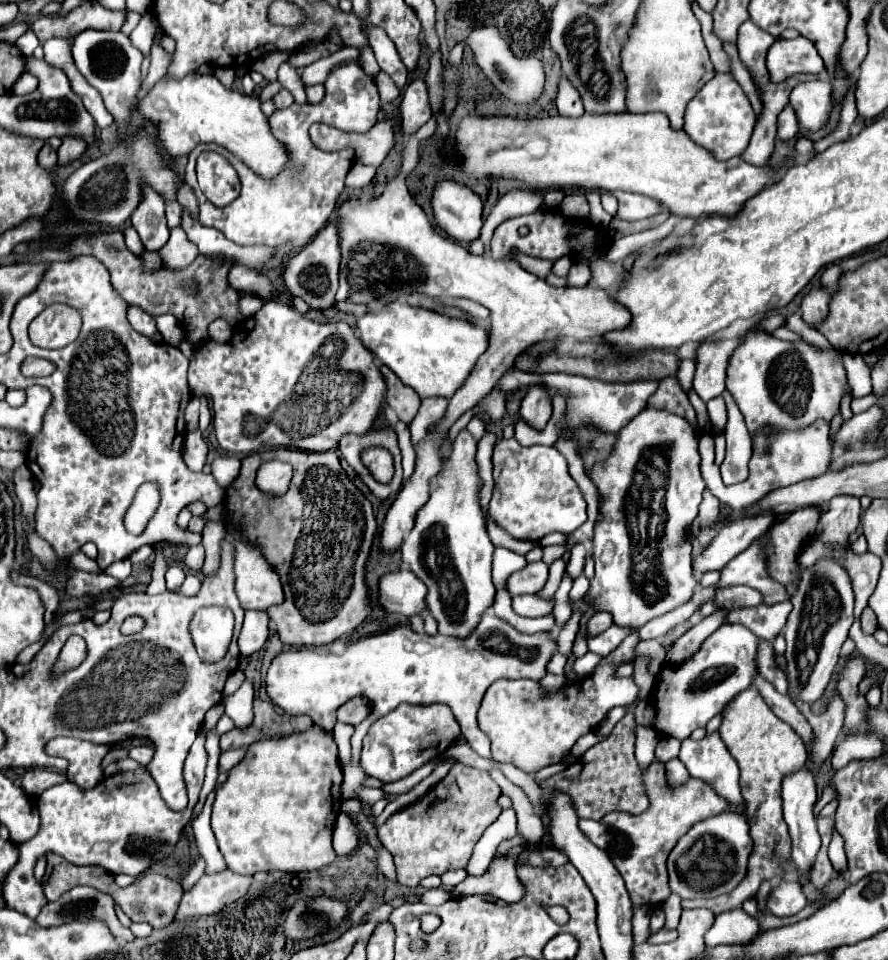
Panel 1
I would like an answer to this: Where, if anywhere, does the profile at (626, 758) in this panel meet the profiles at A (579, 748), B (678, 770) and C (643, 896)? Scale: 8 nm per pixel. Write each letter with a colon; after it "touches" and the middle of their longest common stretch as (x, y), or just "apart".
A: touches (589, 748)
B: apart
C: touches (630, 812)

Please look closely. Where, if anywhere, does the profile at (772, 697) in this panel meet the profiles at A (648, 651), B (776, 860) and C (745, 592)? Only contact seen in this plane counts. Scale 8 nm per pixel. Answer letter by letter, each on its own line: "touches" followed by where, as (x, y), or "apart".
A: apart
B: touches (779, 716)
C: apart

